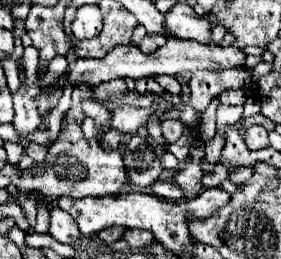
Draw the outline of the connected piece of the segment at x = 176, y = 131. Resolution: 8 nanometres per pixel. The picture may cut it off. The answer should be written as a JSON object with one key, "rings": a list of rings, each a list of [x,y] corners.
{"rings":[[[172,119],[162,122],[161,130],[167,145],[173,144],[181,137],[183,126],[181,122]]]}

